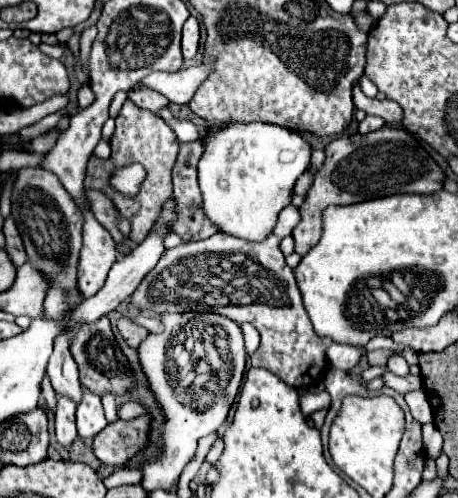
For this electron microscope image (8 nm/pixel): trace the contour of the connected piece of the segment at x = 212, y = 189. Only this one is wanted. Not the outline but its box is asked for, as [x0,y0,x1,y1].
[197,123,311,241]

